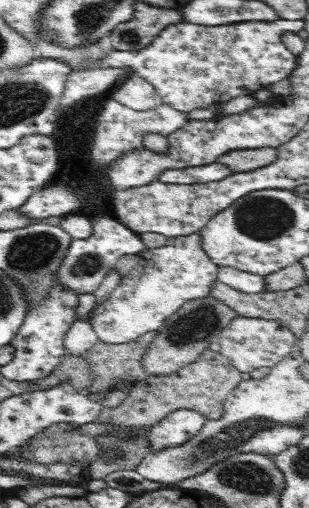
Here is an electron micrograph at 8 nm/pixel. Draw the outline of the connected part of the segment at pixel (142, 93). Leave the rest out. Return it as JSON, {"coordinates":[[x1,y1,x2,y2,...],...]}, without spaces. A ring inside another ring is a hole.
{"coordinates":[[136,74,115,89,108,97,135,111,146,112,162,104,156,90]]}

